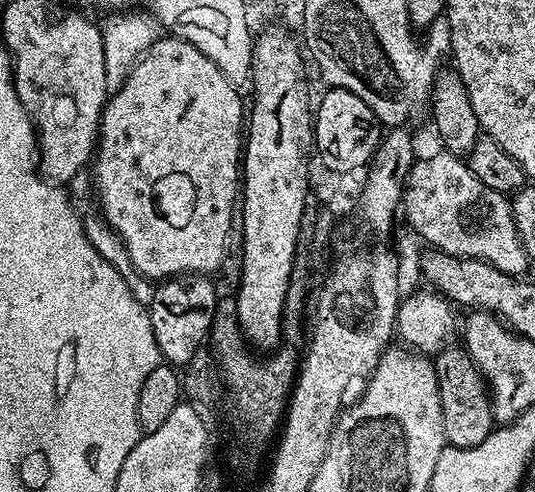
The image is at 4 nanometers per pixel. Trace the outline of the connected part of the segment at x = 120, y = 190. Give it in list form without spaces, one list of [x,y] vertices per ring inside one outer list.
[[[176,37],[158,38],[157,42],[151,45],[149,52],[141,58],[139,65],[135,65],[131,77],[127,77],[127,81],[119,90],[110,94],[105,112],[101,115],[101,129],[95,148],[95,158],[91,163],[91,172],[93,171],[93,179],[97,182],[97,195],[101,198],[100,214],[104,215],[105,220],[113,226],[113,235],[121,238],[128,262],[132,263],[133,268],[146,279],[161,281],[166,277],[191,274],[208,276],[221,266],[225,254],[227,229],[231,226],[232,206],[239,200],[239,168],[243,163],[241,94],[235,84],[217,68],[215,61],[211,61],[211,57],[199,53],[195,45]]]

